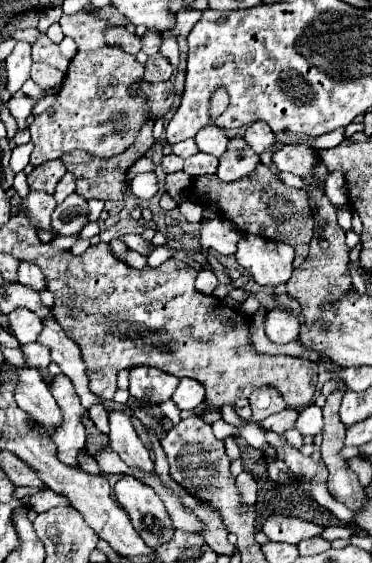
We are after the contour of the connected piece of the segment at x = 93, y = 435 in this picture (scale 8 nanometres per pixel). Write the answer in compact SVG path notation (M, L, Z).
M84 412L82 422L86 424L86 452L90 456L94 456L98 450L102 450L102 446L108 446L108 436L102 434L90 420L88 420L88 412Z

